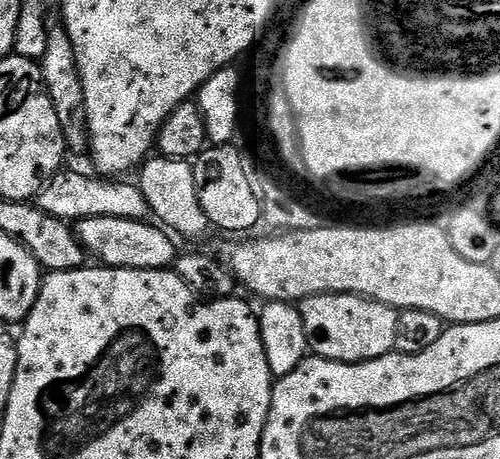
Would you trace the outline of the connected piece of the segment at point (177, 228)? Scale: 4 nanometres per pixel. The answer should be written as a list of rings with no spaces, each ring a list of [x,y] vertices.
[[[157,154],[140,165],[140,172],[141,177],[136,177],[135,183],[141,189],[152,219],[160,227],[168,230],[174,237],[186,236],[189,240],[197,240],[205,231],[210,231],[209,219],[195,190],[195,174],[190,161]]]

